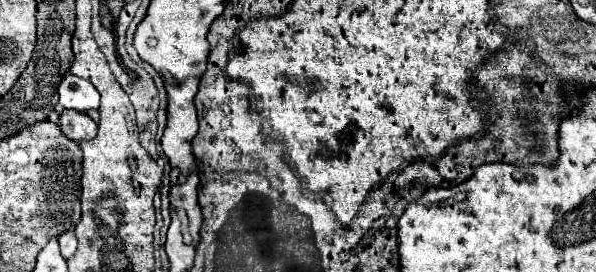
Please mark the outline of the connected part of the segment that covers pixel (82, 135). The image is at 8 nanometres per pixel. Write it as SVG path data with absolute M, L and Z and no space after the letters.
M64 110L60 114L58 126L64 132L64 136L68 136L70 140L76 140L76 142L90 140L98 132L96 122L88 114L82 114L76 110Z

